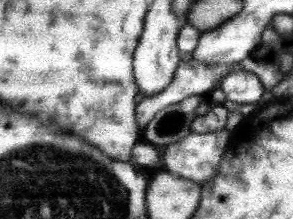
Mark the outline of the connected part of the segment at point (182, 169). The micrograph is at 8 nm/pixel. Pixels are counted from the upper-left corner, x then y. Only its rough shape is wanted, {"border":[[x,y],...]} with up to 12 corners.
{"border":[[226,128],[167,145],[163,170],[209,182],[227,157]]}

